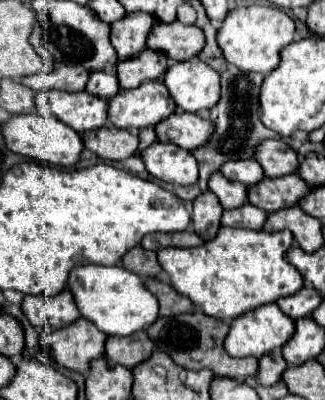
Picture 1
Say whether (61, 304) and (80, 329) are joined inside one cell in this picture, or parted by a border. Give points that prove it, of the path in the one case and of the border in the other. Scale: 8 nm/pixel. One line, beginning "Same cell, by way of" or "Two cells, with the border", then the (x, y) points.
Two cells, with the border (41, 332), (50, 329), (56, 330), (57, 328), (63, 328), (63, 326), (72, 324), (75, 320), (77, 320), (77, 318), (81, 317)

